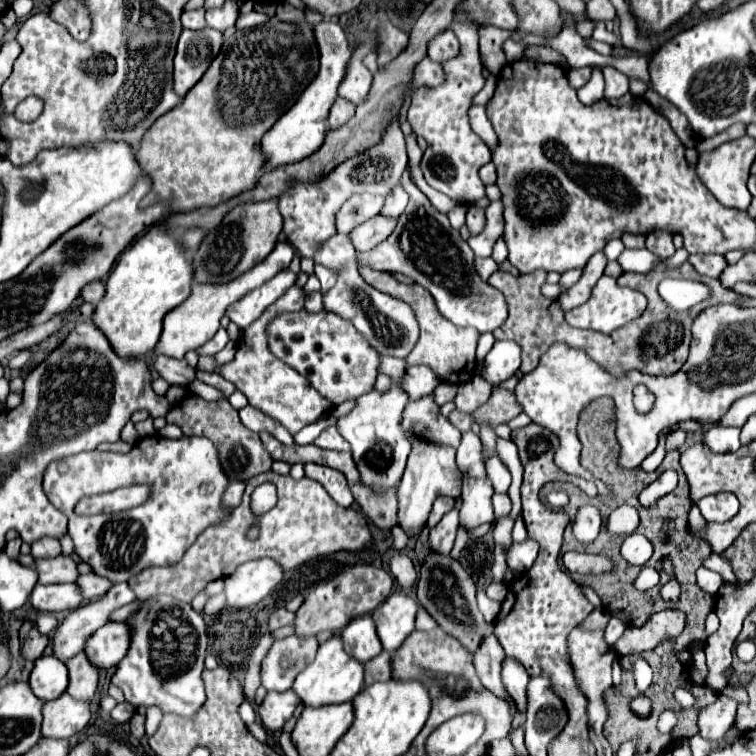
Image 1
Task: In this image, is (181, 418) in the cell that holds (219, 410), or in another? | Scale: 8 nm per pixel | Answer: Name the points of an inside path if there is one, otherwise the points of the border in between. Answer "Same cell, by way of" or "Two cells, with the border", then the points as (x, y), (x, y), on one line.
Same cell, by way of (191, 420)

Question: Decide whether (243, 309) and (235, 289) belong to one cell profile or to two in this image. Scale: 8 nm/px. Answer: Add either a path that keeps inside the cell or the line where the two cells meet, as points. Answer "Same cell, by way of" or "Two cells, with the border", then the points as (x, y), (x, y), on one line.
Two cells, with the border (226, 314), (227, 309), (239, 301), (241, 297), (254, 291), (257, 287), (261, 287), (263, 283), (278, 275), (279, 271), (289, 268)

